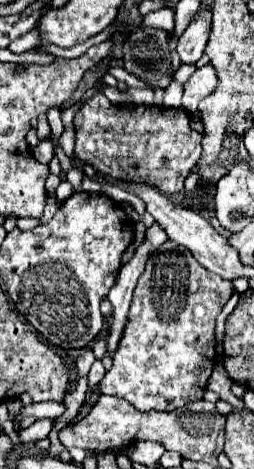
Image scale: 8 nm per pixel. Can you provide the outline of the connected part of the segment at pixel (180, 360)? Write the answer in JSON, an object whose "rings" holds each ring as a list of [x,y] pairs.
{"rings":[[[171,240],[161,244],[161,248],[157,248],[153,256],[149,256],[145,272],[141,274],[133,292],[129,322],[115,352],[113,366],[101,380],[101,394],[123,398],[141,412],[171,412],[195,400],[201,400],[205,394],[205,384],[215,366],[215,320],[231,294],[233,284],[205,272],[205,268],[197,264],[187,248],[175,246]]]}

